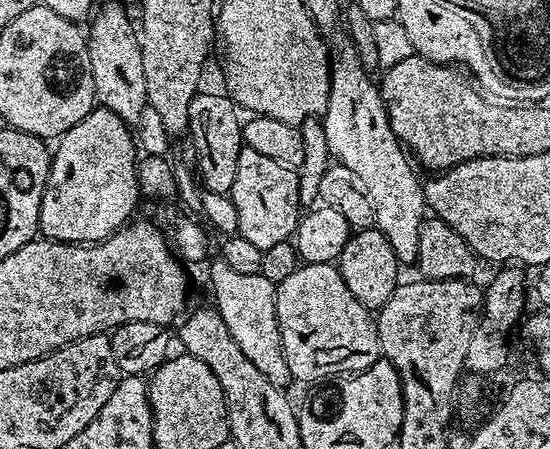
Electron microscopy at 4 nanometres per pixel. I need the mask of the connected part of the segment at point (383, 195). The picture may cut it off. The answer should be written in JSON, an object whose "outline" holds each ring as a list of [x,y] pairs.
{"outline":[[[343,43],[334,51],[330,63],[328,104],[322,116],[328,153],[337,164],[354,173],[369,198],[375,230],[390,241],[390,249],[394,249],[401,264],[412,265],[418,257],[418,237],[426,218],[424,183],[416,176],[413,160],[392,132],[377,80],[362,69],[352,44]]]}

